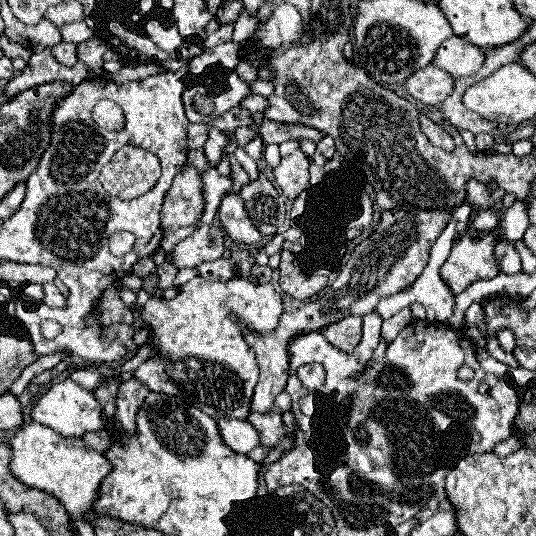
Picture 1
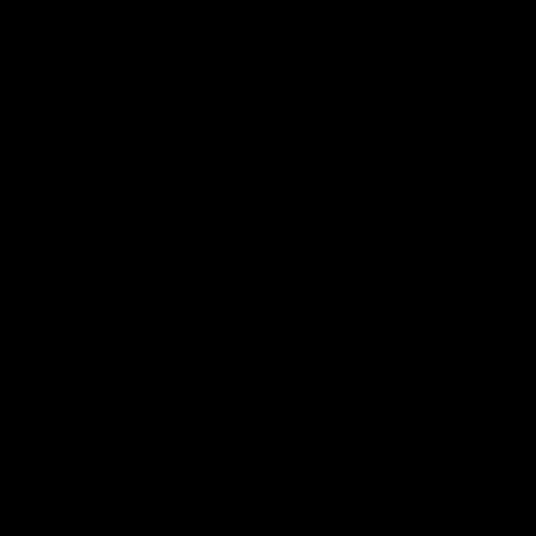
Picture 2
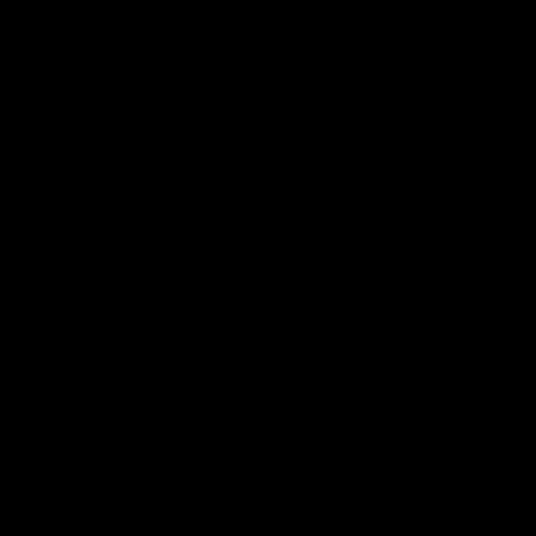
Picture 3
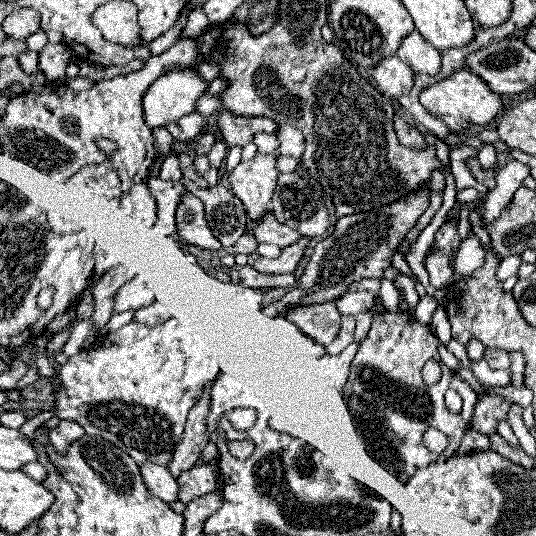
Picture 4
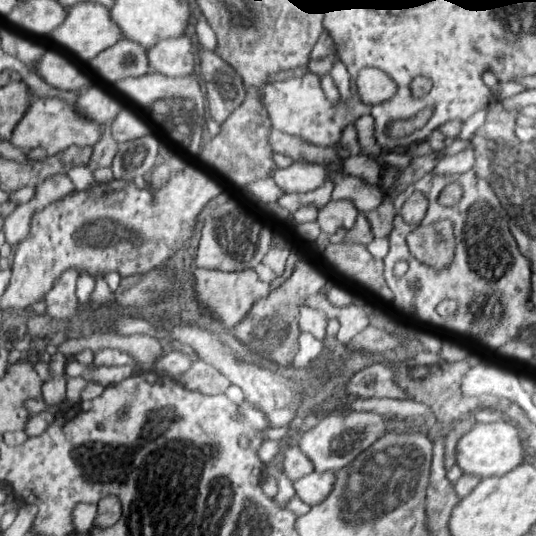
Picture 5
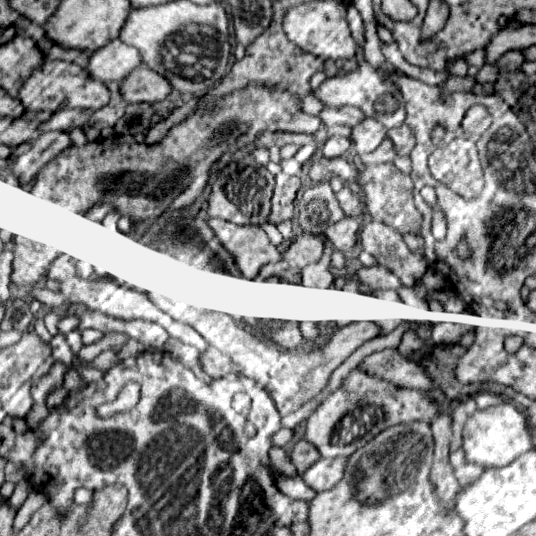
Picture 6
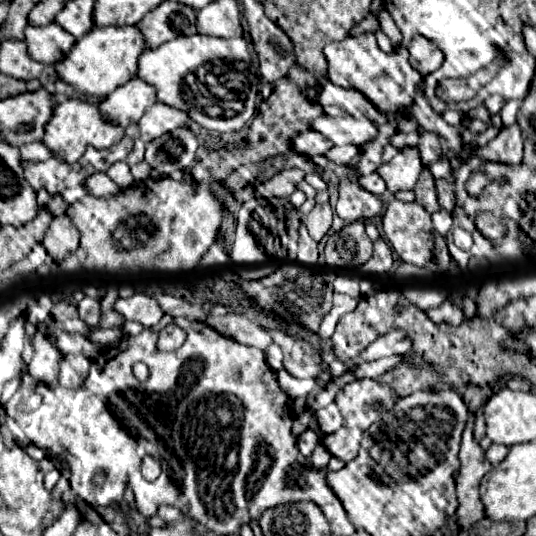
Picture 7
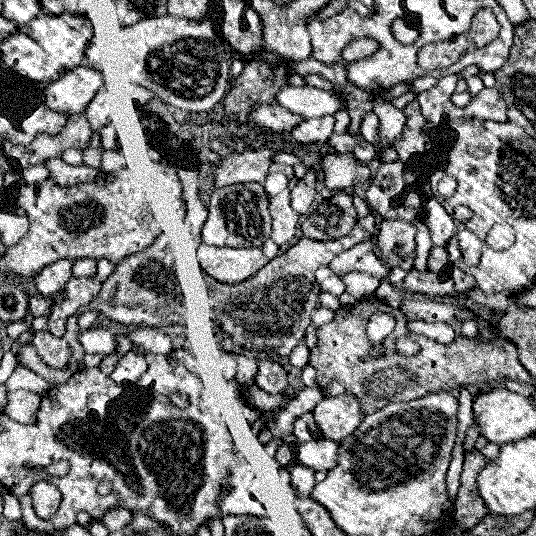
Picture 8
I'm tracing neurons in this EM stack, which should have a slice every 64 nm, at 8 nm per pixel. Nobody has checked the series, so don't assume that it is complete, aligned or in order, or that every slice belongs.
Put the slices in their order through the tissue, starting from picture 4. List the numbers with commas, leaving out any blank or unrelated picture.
4, 1, 6, 5, 7, 8

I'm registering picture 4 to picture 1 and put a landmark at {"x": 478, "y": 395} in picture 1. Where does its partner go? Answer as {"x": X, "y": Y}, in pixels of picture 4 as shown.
{"x": 443, "y": 397}

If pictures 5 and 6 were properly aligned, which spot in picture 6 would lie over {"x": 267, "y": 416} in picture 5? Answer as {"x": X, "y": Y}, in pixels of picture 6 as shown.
{"x": 270, "y": 403}

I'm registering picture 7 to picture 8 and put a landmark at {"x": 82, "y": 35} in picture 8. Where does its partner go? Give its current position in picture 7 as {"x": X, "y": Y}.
{"x": 129, "y": 50}

